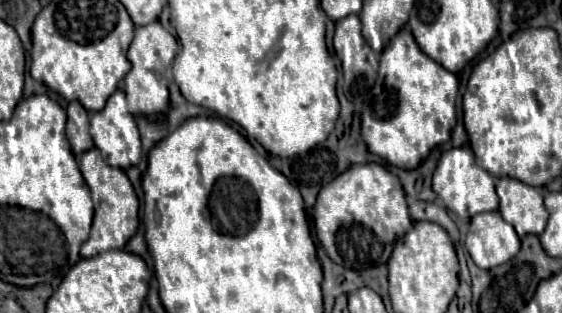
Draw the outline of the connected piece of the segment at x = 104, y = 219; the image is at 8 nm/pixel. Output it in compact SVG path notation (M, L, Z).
M89 149L79 159L79 169L91 189L95 203L95 217L89 239L81 245L81 257L93 257L111 249L123 249L125 243L137 233L139 227L139 199L123 169L109 167L101 157L101 151Z

